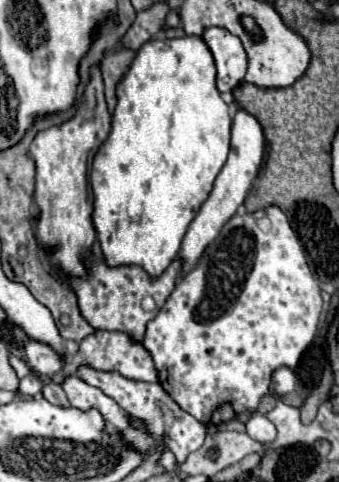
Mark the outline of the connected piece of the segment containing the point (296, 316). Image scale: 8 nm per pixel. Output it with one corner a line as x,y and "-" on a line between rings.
266,207
262,211
256,213
246,213
246,215
234,215
232,219
228,219
228,223
222,227
220,235
216,241
212,241
206,251
202,253
200,261
196,263
196,267
192,271
188,271
174,287
174,291
170,293
170,297
166,299
166,303
162,305
162,309
158,311
158,315
146,325
146,333
142,339
142,345
150,351
154,365
158,369
158,379
160,385
174,397
174,401
186,409
190,415
194,415
200,423
204,425
218,425
220,421
228,421
234,419
236,415
240,415
242,411
256,411
260,399
264,395
270,393
270,379
272,373
280,367
290,367
294,369
302,357
302,353
308,349
308,345
314,341
316,337
316,329
318,329
318,317
322,311
322,297
320,297
320,287
318,287
318,277
314,269
309,266
304,246
296,231
292,231
286,215
278,209
278,207

